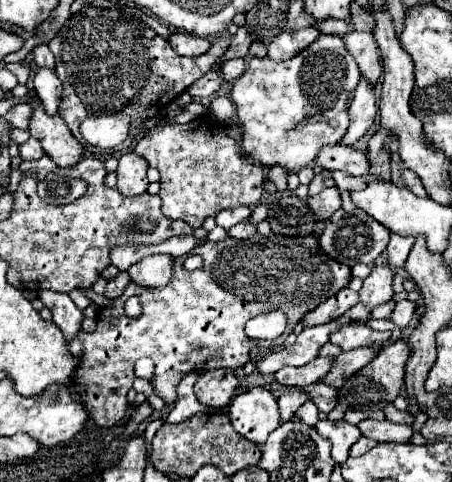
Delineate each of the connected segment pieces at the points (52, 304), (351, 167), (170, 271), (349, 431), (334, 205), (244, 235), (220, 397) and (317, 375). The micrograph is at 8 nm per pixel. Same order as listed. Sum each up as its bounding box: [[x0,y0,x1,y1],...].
[[38,291,82,341],[316,143,370,175],[130,255,174,287],[316,421,360,463],[308,187,340,219],[228,219,256,239],[194,369,238,407],[274,357,332,387]]

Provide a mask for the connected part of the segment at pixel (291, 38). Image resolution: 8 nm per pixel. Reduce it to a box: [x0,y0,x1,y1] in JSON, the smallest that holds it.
[268,27,320,61]

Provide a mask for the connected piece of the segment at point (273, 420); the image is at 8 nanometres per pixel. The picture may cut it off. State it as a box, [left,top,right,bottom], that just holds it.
[228,387,280,445]

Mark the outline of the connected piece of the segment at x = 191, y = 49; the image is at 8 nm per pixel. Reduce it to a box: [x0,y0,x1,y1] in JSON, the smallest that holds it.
[168,33,210,57]

